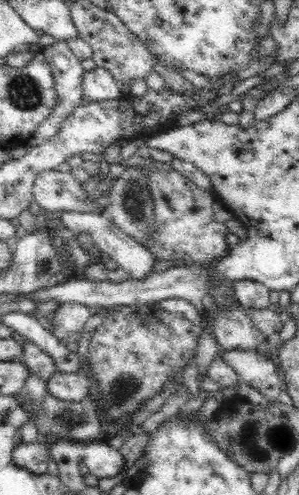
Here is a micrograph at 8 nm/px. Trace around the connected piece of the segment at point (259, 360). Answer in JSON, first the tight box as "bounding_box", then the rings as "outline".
{"bounding_box":[222,351,283,405],"outline":[[[227,351],[222,357],[240,379],[258,390],[271,405],[281,400],[283,383],[276,373],[275,363],[257,351]]]}

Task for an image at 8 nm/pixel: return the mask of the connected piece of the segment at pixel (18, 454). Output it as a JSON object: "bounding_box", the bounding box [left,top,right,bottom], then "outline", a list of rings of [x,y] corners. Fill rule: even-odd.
{"bounding_box":[12,439,51,474],"outline":[[[37,439],[34,442],[19,443],[12,450],[13,462],[30,473],[45,474],[49,462],[51,462],[47,445],[47,442],[40,442]]]}

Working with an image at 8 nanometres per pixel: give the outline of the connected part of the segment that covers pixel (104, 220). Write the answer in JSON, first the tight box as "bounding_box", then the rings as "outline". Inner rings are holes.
{"bounding_box":[55,210,155,279],"outline":[[[65,210],[55,216],[58,216],[58,220],[60,220],[66,230],[71,230],[76,234],[88,234],[88,236],[92,236],[94,244],[98,246],[99,250],[110,254],[111,258],[118,263],[120,268],[130,272],[130,277],[141,279],[150,274],[150,267],[155,261],[154,254],[145,246],[138,244],[138,242],[131,236],[128,236],[123,230],[120,230],[107,215]]]}

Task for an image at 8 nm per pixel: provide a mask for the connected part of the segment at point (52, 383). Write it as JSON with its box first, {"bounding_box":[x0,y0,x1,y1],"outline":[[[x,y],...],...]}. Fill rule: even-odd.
{"bounding_box":[46,368,90,403],"outline":[[[81,368],[77,374],[54,372],[46,380],[46,387],[48,395],[58,399],[60,403],[74,403],[85,399],[90,390],[90,383],[84,368]]]}

